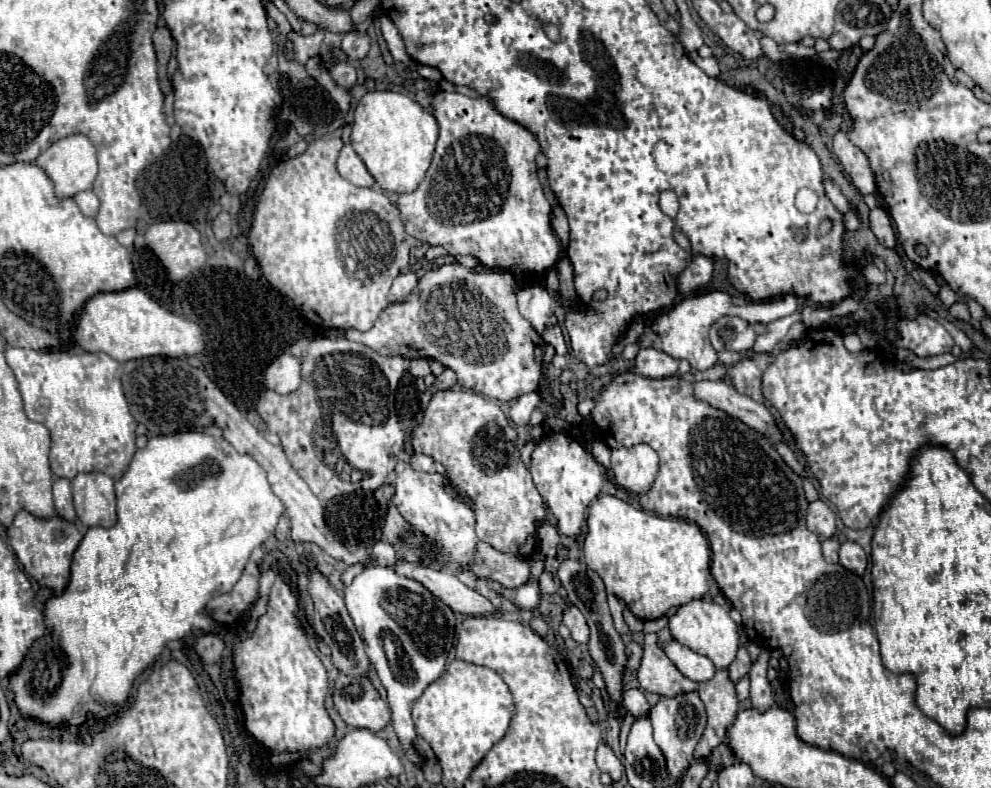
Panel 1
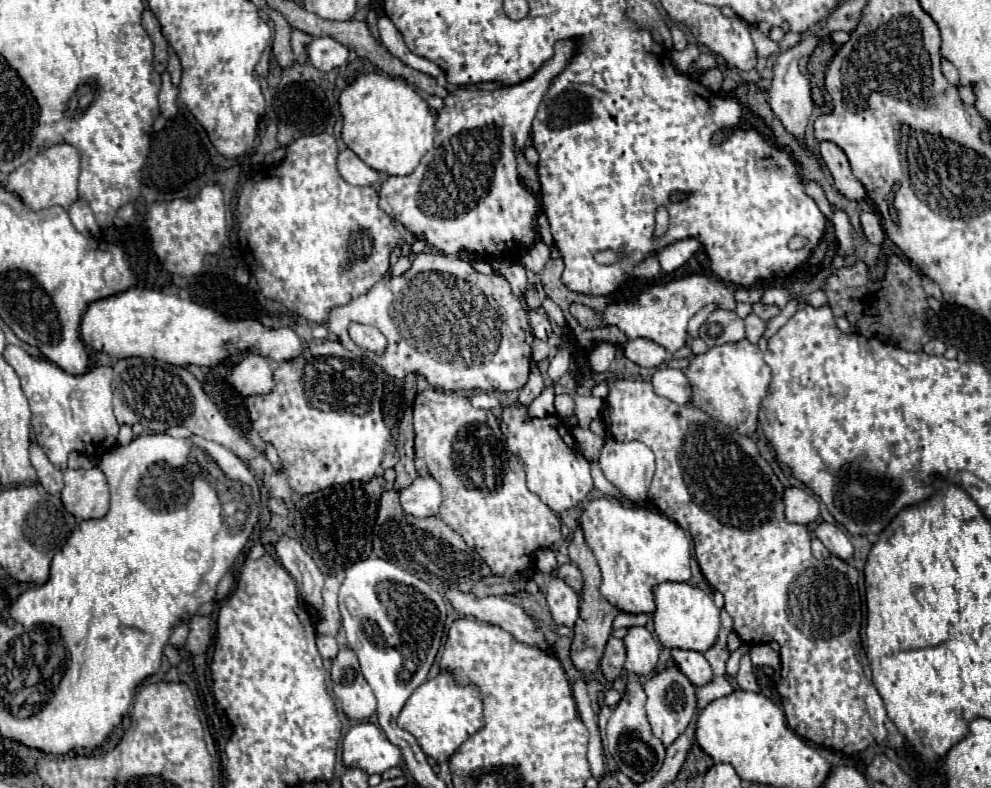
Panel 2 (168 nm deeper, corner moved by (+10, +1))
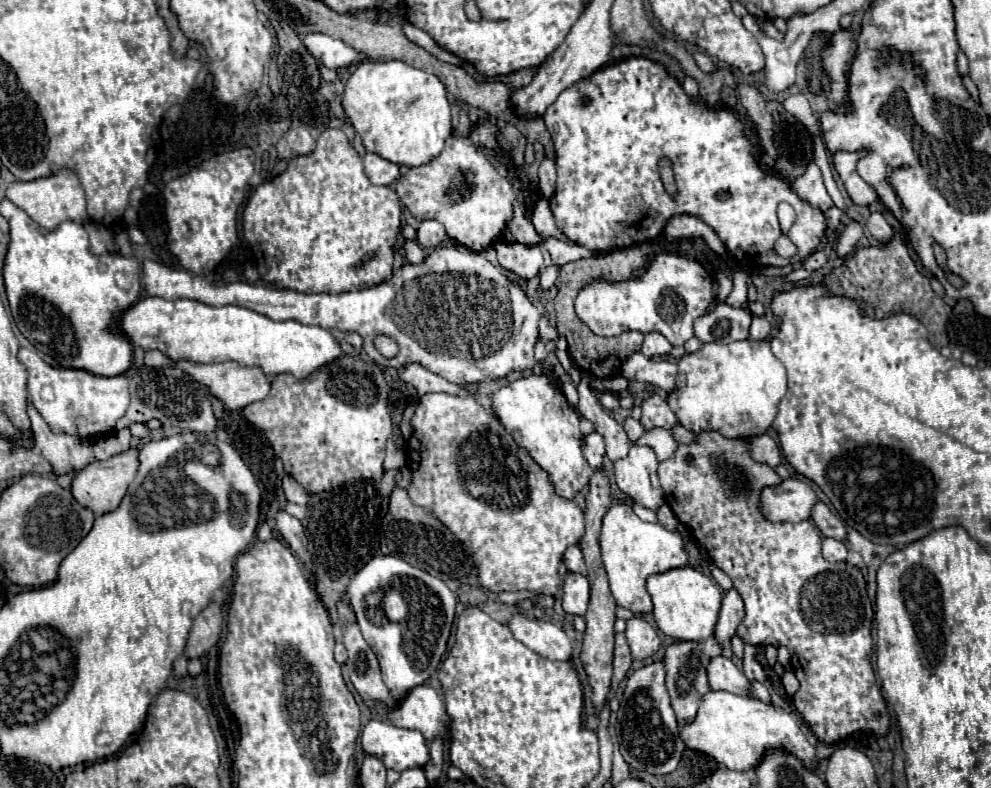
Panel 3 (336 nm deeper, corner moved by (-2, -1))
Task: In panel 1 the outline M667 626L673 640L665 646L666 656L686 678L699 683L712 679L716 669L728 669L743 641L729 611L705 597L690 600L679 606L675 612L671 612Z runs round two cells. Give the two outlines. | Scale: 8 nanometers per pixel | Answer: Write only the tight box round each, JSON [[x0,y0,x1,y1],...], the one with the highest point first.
[[668,599,743,669],[665,640,716,682]]

